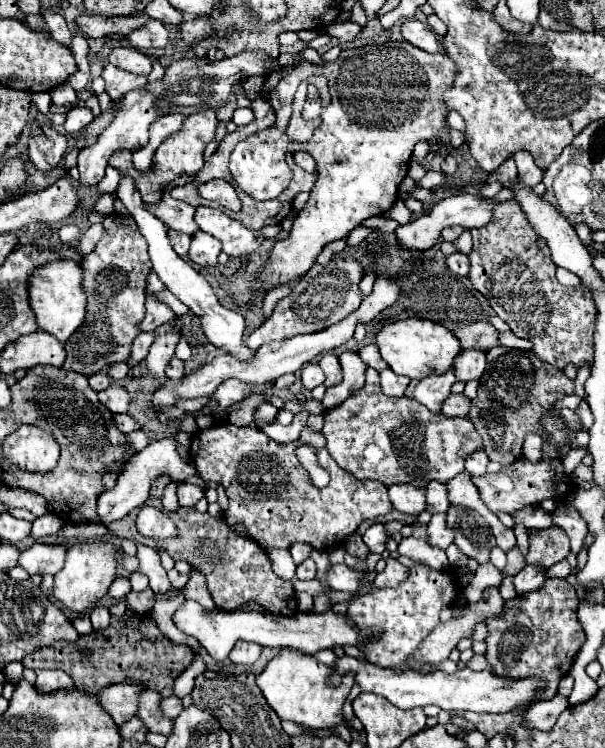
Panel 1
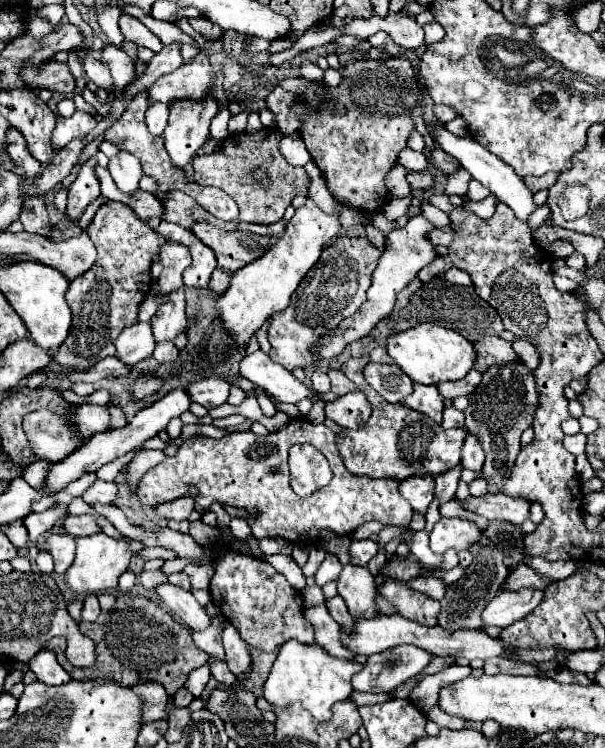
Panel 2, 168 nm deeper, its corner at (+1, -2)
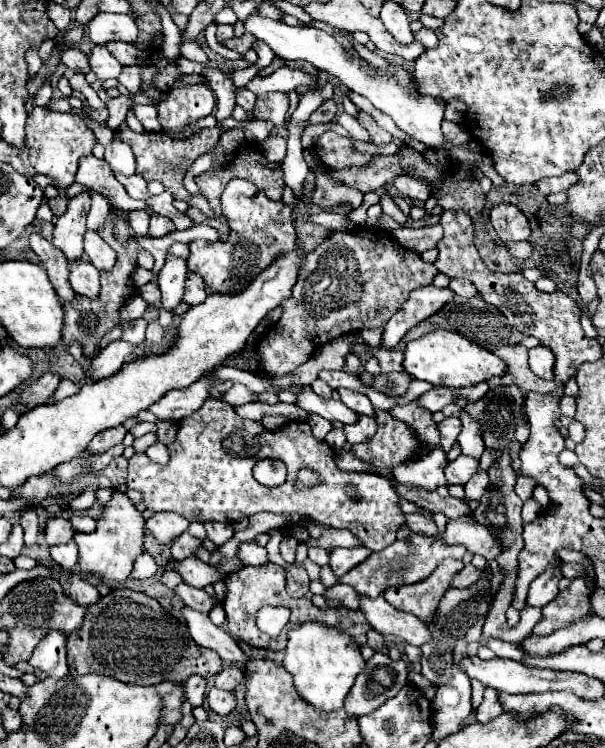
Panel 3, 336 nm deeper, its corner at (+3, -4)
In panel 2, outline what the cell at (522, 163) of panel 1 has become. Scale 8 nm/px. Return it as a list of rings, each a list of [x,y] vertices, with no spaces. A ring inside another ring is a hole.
[[[550,172],[550,174],[544,174],[544,176],[528,176],[524,178],[526,186],[530,188],[530,192],[538,192],[538,190],[546,190],[546,188],[552,188],[558,180],[558,174],[556,172]]]

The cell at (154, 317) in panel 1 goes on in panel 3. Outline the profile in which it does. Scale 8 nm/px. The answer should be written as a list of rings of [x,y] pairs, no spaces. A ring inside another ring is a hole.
[[[114,340],[104,350],[98,352],[96,358],[92,358],[92,376],[94,378],[108,378],[116,374],[138,350],[136,344],[126,340]]]

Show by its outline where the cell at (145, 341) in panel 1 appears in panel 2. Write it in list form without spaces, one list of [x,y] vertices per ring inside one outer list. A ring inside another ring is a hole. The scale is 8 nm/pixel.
[[[107,356],[89,370],[72,370],[68,378],[73,383],[84,382],[93,384],[108,375],[115,378],[127,376],[131,368],[131,366],[124,364],[114,356]]]

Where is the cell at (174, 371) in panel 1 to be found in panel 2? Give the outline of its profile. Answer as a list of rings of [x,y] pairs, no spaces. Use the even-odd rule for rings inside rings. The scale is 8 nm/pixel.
[[[156,342],[156,348],[154,348],[154,354],[152,354],[158,362],[174,362],[178,360],[178,348],[174,346],[174,342]]]

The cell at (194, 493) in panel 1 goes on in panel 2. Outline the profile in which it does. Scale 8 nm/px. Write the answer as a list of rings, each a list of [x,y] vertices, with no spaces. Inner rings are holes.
[[[186,496],[182,500],[174,500],[170,504],[160,504],[156,508],[156,514],[158,514],[158,518],[166,518],[166,520],[180,522],[180,520],[186,520],[192,510],[194,510],[194,500],[190,500]]]

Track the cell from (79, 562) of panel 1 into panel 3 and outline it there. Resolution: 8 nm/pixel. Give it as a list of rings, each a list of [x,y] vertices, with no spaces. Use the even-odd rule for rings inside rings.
[[[114,492],[112,500],[104,506],[102,518],[98,518],[98,528],[90,534],[76,534],[74,542],[78,544],[78,566],[84,576],[96,578],[96,582],[124,582],[132,572],[134,560],[142,554],[144,540],[144,518],[122,492]]]

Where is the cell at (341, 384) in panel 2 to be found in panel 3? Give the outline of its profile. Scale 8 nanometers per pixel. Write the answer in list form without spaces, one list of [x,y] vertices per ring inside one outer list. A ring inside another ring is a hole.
[[[338,388],[338,392],[340,392],[340,400],[350,410],[356,410],[358,414],[374,416],[374,406],[372,406],[372,402],[364,394],[358,394],[358,392],[352,392],[352,390],[346,390],[346,388]]]

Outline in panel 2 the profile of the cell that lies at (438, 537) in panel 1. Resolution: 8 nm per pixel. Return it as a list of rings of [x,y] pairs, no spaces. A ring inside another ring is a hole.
[[[442,518],[430,532],[430,548],[436,554],[442,554],[448,548],[468,550],[482,536],[482,530],[466,518]]]

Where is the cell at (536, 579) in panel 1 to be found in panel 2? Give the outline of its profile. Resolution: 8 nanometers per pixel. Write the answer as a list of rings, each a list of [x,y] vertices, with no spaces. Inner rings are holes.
[[[526,556],[526,560],[524,560],[532,570],[536,570],[536,572],[540,572],[540,574],[546,574],[546,576],[550,576],[552,580],[564,580],[564,578],[568,578],[568,576],[572,576],[576,570],[578,570],[578,566],[576,566],[576,562],[548,562],[548,560],[544,560],[544,558],[528,558]]]

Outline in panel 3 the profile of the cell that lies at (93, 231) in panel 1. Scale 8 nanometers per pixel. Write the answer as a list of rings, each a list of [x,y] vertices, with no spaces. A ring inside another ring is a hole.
[[[78,258],[76,262],[70,262],[70,286],[74,292],[78,294],[86,294],[88,298],[96,298],[98,290],[100,290],[100,282],[98,282],[100,274],[96,270],[96,266],[84,258]]]

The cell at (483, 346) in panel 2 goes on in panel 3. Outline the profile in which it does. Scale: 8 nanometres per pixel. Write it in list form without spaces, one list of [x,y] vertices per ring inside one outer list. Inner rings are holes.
[[[518,344],[518,346],[500,346],[500,348],[494,348],[492,352],[506,362],[508,370],[500,378],[490,378],[488,380],[490,388],[496,388],[500,384],[516,384],[520,386],[524,396],[532,390],[544,392],[544,394],[554,390],[554,382],[536,378],[536,374],[532,374],[532,370],[528,368],[528,348]]]

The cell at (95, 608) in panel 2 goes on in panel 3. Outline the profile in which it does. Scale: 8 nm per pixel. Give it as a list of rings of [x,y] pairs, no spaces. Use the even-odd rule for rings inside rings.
[[[74,574],[72,576],[72,586],[70,586],[70,598],[76,604],[88,608],[88,606],[92,606],[92,604],[96,604],[100,600],[100,594],[92,584],[88,584],[86,580],[82,580],[80,576]]]

